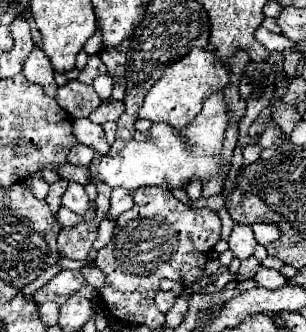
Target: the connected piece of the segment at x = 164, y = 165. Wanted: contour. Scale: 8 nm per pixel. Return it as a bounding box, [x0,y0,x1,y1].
[98,90,234,190]

